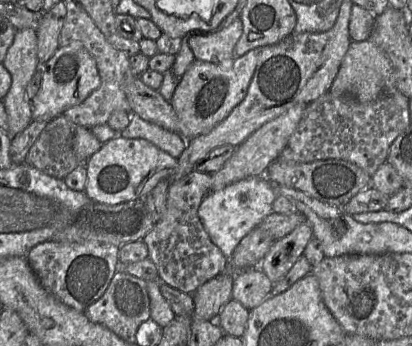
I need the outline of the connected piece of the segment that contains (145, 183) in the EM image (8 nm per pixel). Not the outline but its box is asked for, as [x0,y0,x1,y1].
[84,135,177,205]

